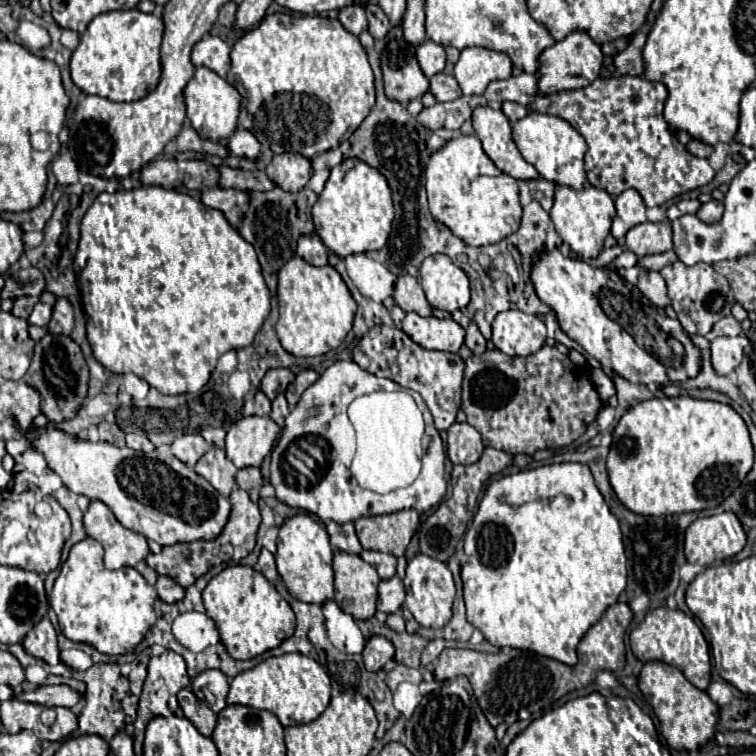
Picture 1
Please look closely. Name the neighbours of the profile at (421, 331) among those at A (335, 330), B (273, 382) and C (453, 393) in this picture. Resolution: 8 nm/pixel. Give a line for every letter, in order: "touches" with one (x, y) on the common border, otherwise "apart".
A: apart
B: apart
C: touches (422, 346)

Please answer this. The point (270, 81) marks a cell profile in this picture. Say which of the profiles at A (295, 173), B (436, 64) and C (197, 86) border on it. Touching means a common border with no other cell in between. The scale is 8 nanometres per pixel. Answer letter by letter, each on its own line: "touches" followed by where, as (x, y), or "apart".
A: touches (294, 152)
B: apart
C: touches (238, 92)

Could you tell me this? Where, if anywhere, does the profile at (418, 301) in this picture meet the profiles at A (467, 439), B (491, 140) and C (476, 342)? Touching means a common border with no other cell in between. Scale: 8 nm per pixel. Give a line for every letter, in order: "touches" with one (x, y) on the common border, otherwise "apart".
A: apart
B: apart
C: apart

